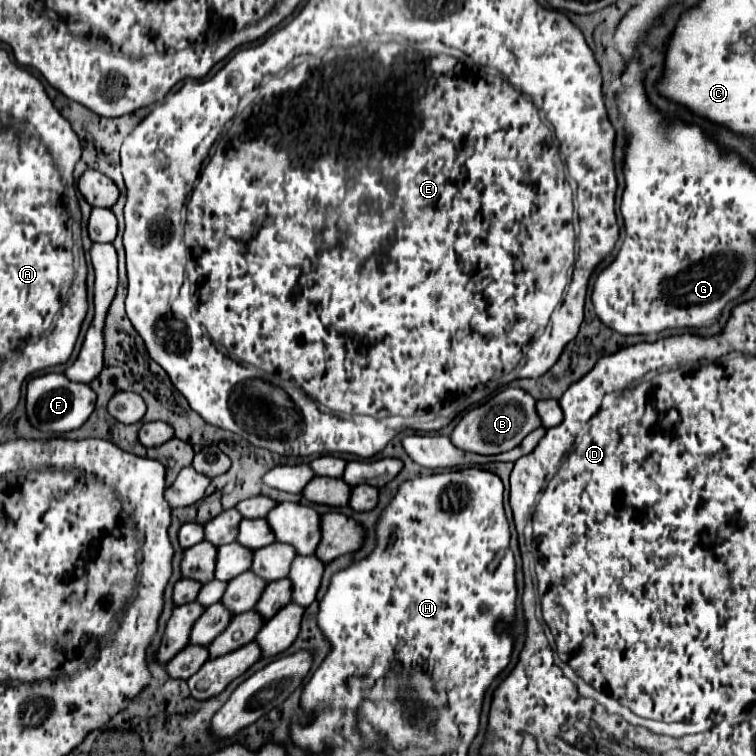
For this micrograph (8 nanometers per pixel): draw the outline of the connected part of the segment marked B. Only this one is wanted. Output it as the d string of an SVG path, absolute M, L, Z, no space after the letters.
M508 387L488 399L486 403L470 409L464 413L460 423L456 425L454 433L450 435L452 443L464 451L474 451L480 455L494 455L494 453L504 453L522 443L522 439L538 429L542 425L538 413L536 413L536 401L530 393L518 389L518 387Z

